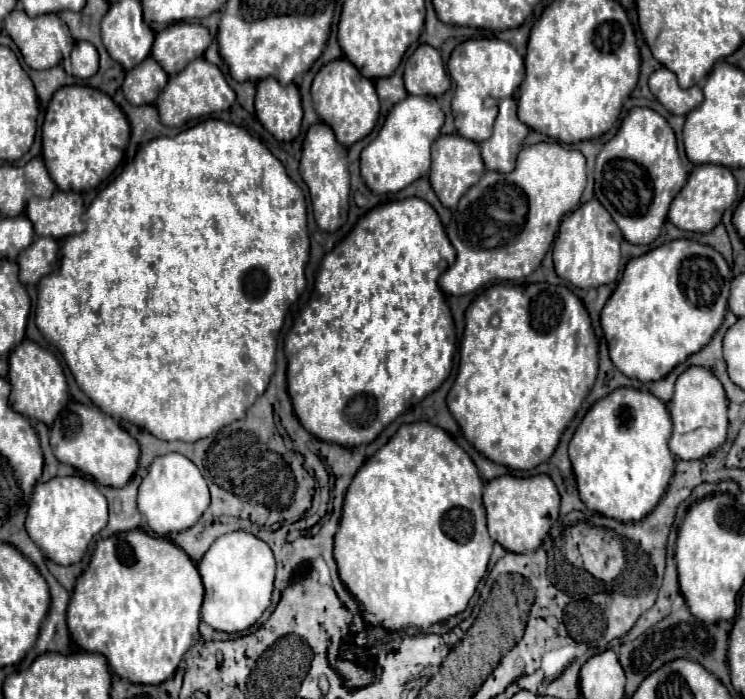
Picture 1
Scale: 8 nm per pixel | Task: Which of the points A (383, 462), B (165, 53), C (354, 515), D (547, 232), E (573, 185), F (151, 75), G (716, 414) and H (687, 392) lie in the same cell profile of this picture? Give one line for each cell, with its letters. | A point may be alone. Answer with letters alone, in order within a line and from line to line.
A C
B
D E
F
G H

